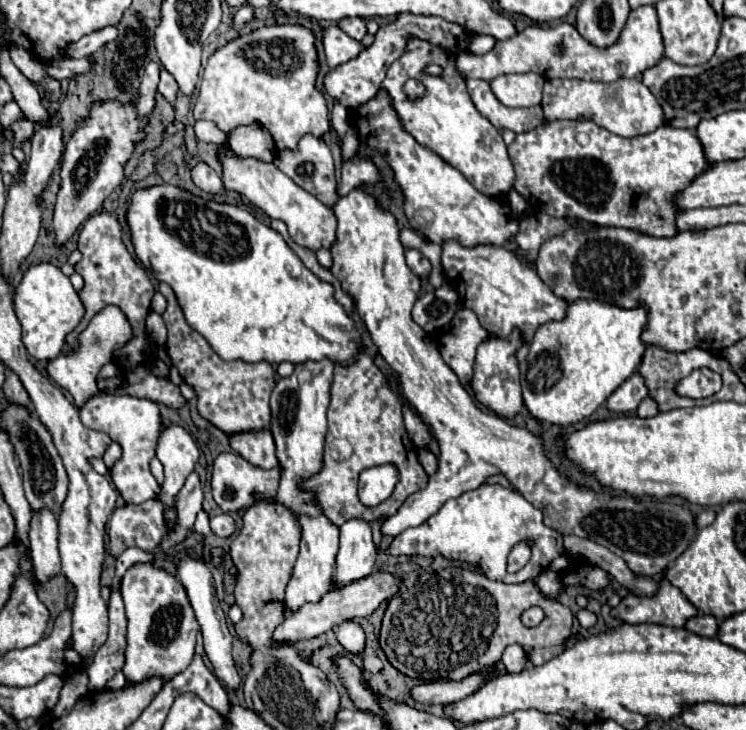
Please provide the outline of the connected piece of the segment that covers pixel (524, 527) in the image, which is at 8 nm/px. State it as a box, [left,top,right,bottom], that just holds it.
[388,485,566,583]

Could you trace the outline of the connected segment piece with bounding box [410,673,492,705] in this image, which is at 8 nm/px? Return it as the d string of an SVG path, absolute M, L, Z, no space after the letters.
M474 673L472 677L466 677L460 683L442 681L442 683L416 685L410 689L410 699L426 703L426 705L452 705L472 695L490 677L492 677L490 673Z

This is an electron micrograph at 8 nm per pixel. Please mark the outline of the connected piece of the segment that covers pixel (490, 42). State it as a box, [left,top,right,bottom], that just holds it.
[468,35,496,55]

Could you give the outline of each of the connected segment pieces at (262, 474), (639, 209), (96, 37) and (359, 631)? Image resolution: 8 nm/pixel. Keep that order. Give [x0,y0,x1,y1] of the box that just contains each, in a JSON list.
[[212,453,282,513],[508,121,710,237],[66,25,118,59],[336,619,366,655]]

